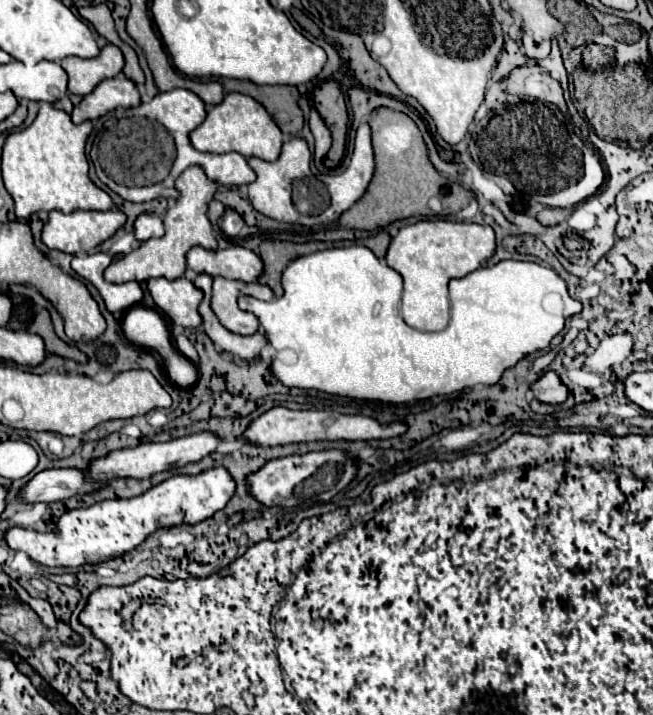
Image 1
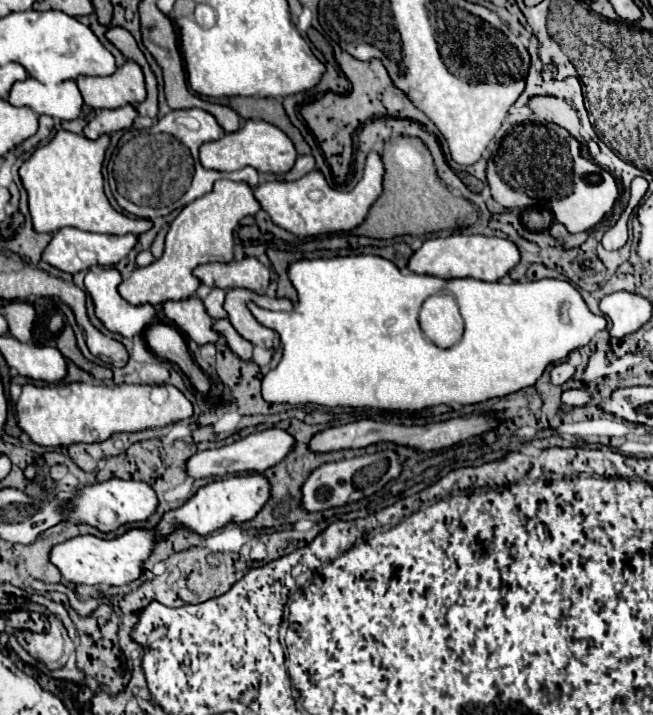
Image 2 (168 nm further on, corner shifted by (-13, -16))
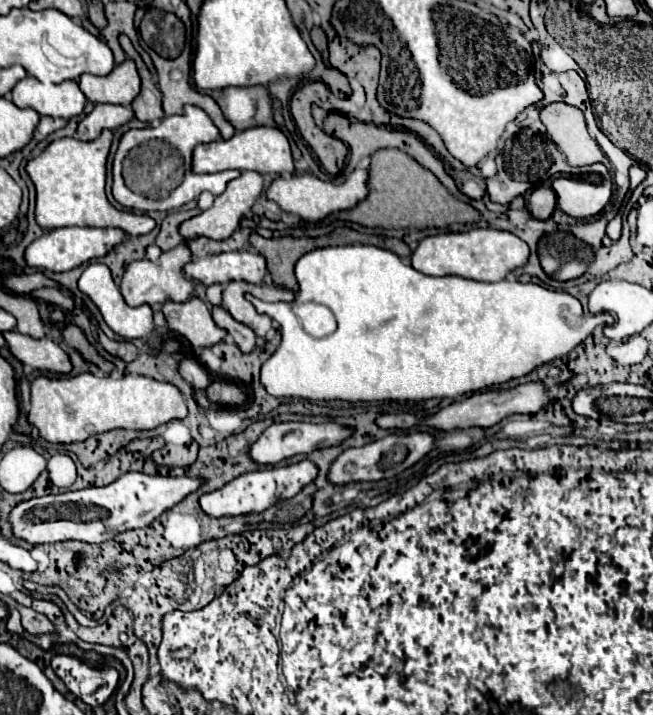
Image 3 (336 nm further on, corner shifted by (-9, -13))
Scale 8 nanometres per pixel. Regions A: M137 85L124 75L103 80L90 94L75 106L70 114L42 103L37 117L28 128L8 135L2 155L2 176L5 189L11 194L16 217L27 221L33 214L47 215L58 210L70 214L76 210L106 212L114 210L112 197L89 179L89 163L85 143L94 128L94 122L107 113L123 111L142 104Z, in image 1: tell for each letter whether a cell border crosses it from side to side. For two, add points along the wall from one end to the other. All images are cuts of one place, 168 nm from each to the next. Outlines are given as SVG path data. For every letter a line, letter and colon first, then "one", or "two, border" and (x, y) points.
A: two, border (70, 114), (70, 118), (75, 123), (86, 120), (93, 122)

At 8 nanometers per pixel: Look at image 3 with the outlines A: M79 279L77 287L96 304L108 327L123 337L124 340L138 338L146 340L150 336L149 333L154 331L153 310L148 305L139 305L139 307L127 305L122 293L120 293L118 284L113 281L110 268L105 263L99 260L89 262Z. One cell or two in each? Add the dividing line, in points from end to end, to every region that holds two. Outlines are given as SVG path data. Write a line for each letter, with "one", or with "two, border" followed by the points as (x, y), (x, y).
A: one

